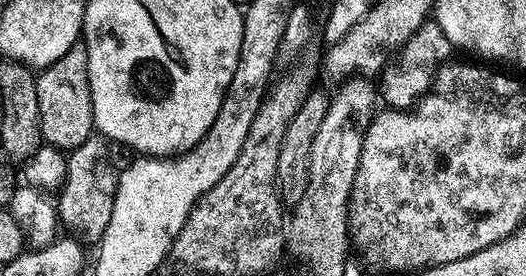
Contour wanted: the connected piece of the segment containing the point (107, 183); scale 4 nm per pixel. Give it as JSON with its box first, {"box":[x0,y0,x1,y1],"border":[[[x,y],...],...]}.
{"box":[55,135,118,239],"border":[[[94,135],[68,150],[65,163],[65,182],[55,197],[57,215],[62,226],[74,234],[100,239],[111,223],[111,211],[115,207],[118,166],[113,166],[109,154],[110,142],[100,135]]]}

